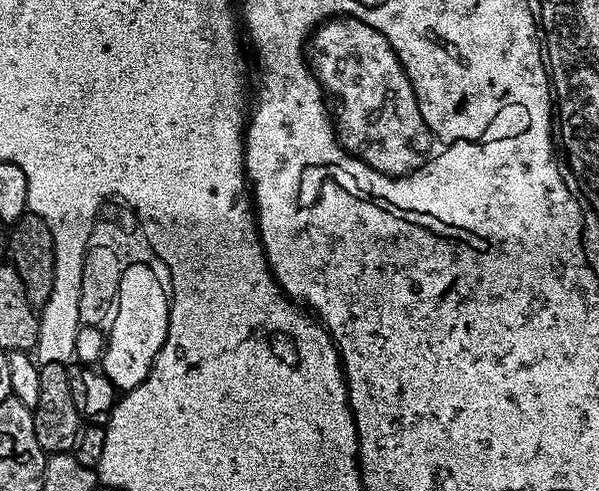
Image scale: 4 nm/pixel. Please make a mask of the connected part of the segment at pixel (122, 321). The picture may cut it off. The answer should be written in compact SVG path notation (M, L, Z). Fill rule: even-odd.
M144 260L130 262L121 279L120 309L113 313L109 323L108 342L102 358L102 372L122 392L137 388L152 369L153 362L169 330L170 296L157 272Z

